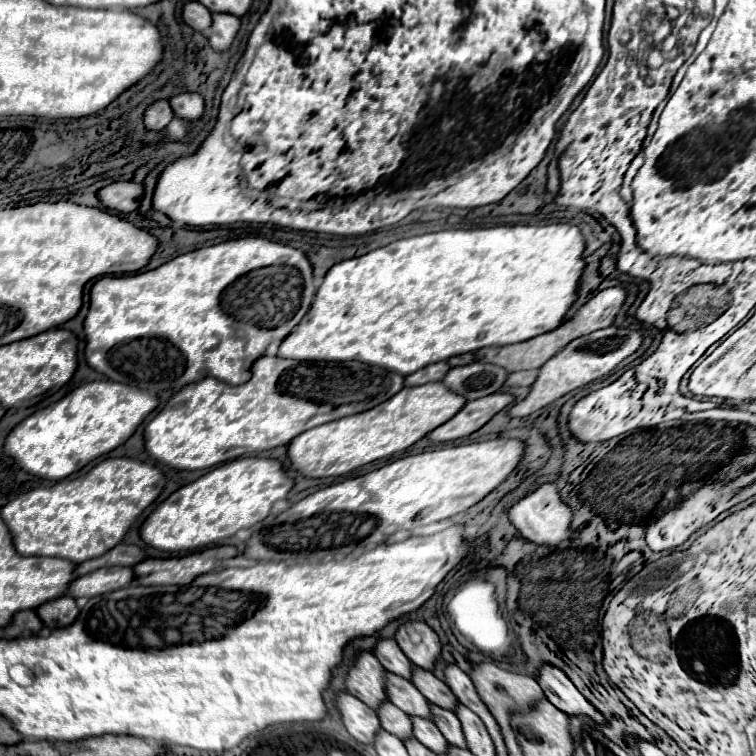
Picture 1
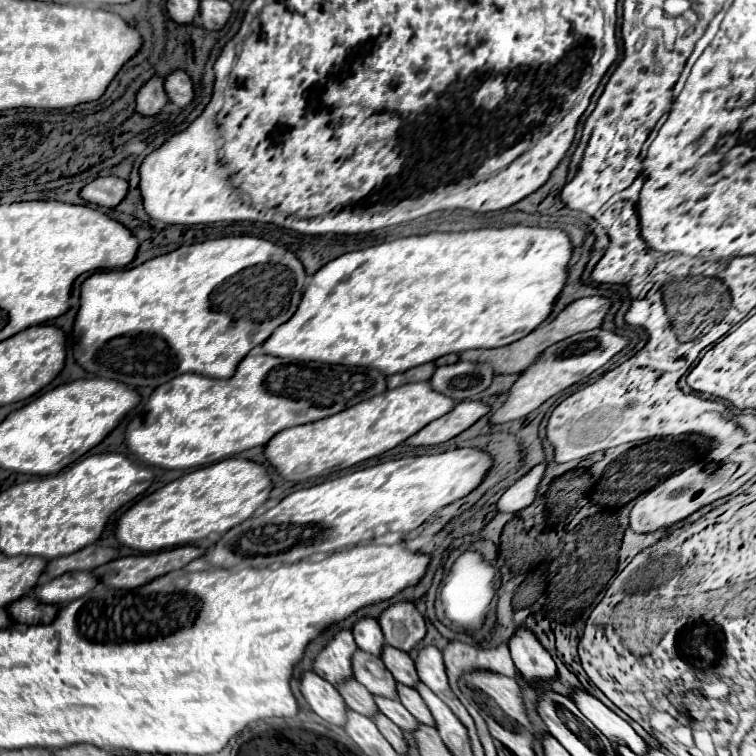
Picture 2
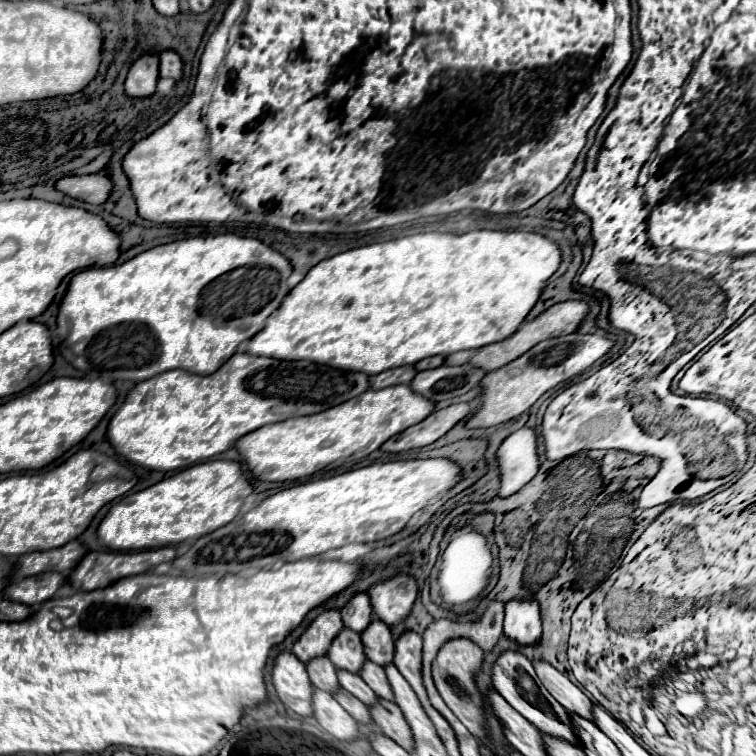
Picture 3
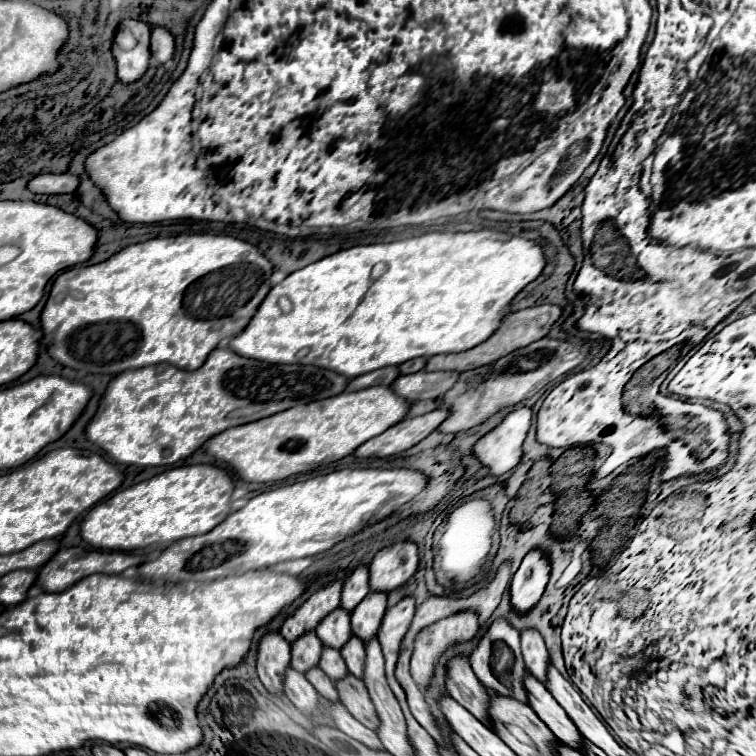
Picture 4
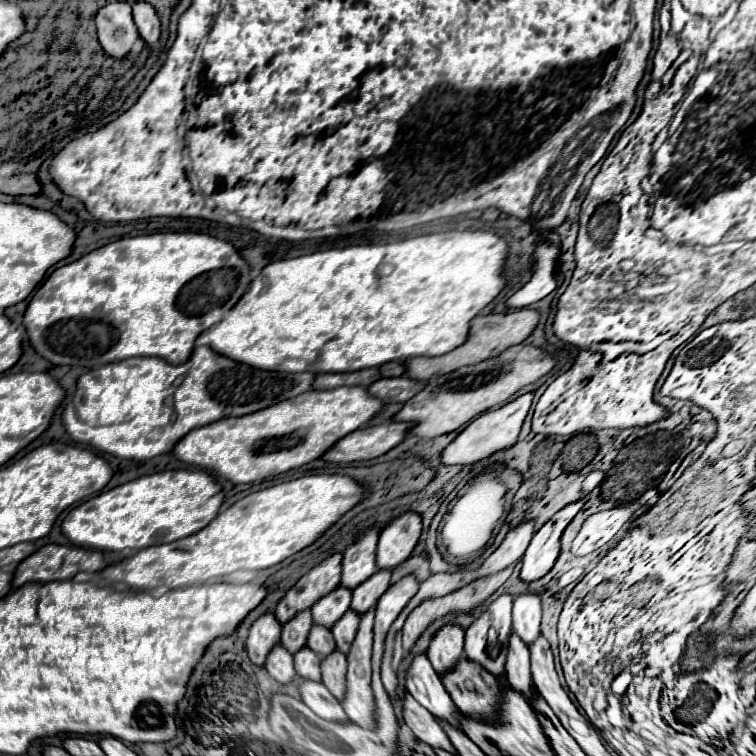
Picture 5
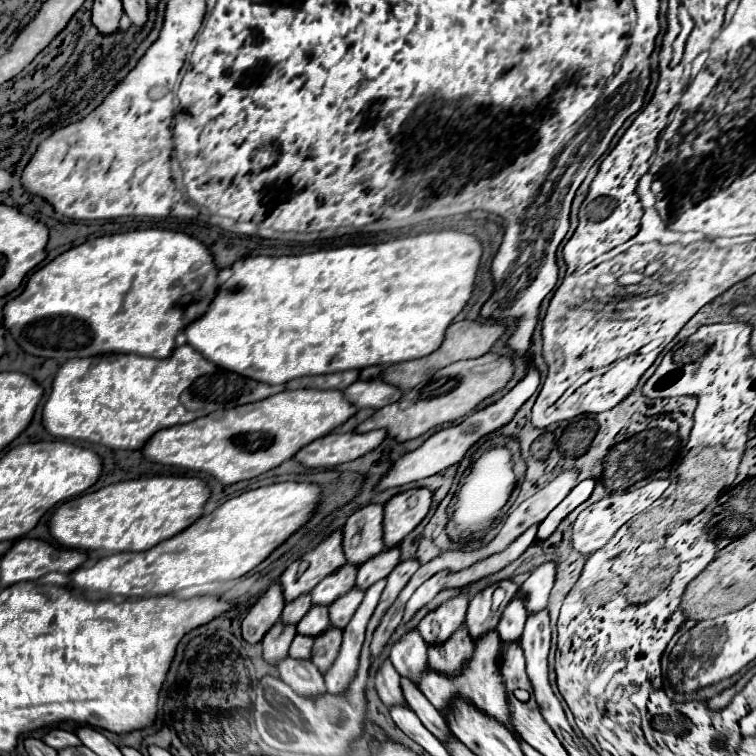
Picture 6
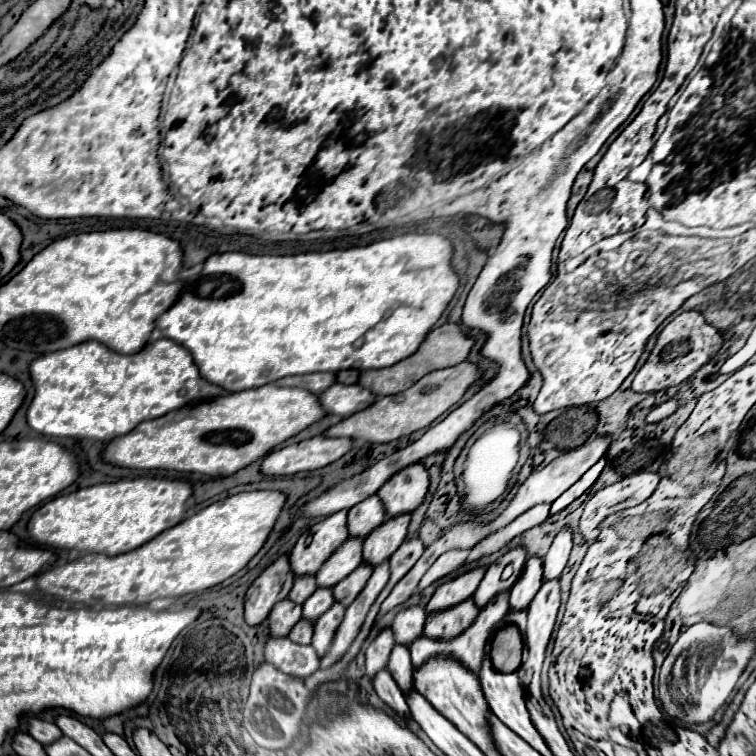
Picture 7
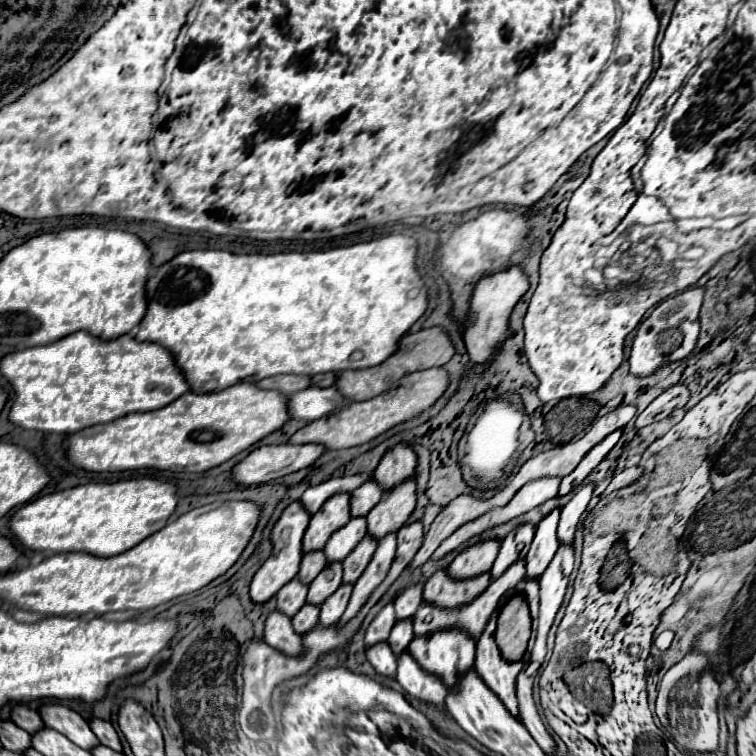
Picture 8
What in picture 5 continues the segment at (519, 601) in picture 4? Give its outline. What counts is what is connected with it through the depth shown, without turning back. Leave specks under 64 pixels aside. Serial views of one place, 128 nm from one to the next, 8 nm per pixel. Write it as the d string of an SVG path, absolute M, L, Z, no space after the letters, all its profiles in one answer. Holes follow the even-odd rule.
M582 498L574 500L572 504L566 504L534 534L530 546L526 548L522 556L520 578L524 582L542 578L542 574L546 574L554 566L558 558L558 550L560 550L560 536L564 528L570 524L570 520L580 512L582 506L584 506Z

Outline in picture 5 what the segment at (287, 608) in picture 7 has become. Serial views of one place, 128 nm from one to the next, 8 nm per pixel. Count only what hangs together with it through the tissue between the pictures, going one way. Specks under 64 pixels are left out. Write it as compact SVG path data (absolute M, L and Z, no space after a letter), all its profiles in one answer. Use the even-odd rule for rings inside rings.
M276 644L268 652L264 668L268 670L268 674L272 678L276 678L282 684L286 684L286 682L296 678L296 670L294 670L294 664L292 664L292 654L282 644Z

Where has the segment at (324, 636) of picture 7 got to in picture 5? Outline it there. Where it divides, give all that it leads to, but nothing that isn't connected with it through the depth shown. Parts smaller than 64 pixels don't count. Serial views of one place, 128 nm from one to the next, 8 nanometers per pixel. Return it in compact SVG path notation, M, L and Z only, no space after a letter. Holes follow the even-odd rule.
M336 648L322 660L322 682L338 698L342 694L342 678L346 674L346 656Z

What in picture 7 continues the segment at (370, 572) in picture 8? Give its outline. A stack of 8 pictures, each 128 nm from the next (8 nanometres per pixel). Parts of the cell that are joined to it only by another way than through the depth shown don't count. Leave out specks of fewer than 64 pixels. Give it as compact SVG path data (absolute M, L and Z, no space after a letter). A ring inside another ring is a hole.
M390 560L380 562L380 564L374 568L374 572L372 572L370 580L366 582L364 590L362 590L362 592L356 596L356 600L346 608L344 620L342 620L342 624L340 624L338 630L336 630L336 636L334 636L334 640L332 640L332 646L330 646L330 650L328 650L328 652L322 656L322 660L320 660L320 666L322 666L322 668L332 666L332 664L348 650L348 646L350 646L352 640L356 638L356 634L358 634L358 630L360 630L360 626L362 626L362 622L364 622L364 618L366 618L370 606L374 604L374 600L378 598L380 590L382 590L382 588L386 586L386 582L388 582L388 574L390 574L388 564L390 564Z

